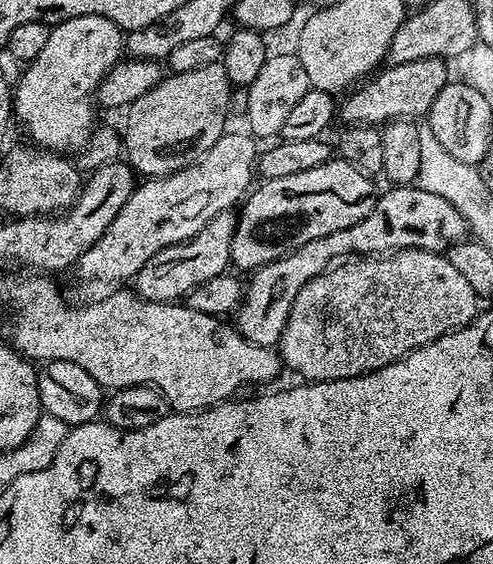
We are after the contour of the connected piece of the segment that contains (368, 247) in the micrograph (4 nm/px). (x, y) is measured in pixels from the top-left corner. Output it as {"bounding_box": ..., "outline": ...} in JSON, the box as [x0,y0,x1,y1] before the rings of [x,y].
{"bounding_box":[233,186,468,348],"outline":[[[391,186],[388,189],[384,196],[382,193],[376,199],[373,210],[361,218],[361,222],[353,222],[353,226],[345,226],[345,230],[325,234],[325,238],[313,238],[250,273],[251,281],[248,279],[245,284],[245,299],[233,316],[234,327],[245,339],[259,348],[278,345],[301,286],[344,258],[356,254],[373,256],[400,252],[403,248],[420,248],[443,254],[468,235],[465,218],[450,202],[445,202],[441,194],[429,194],[429,190],[418,186]]]}

